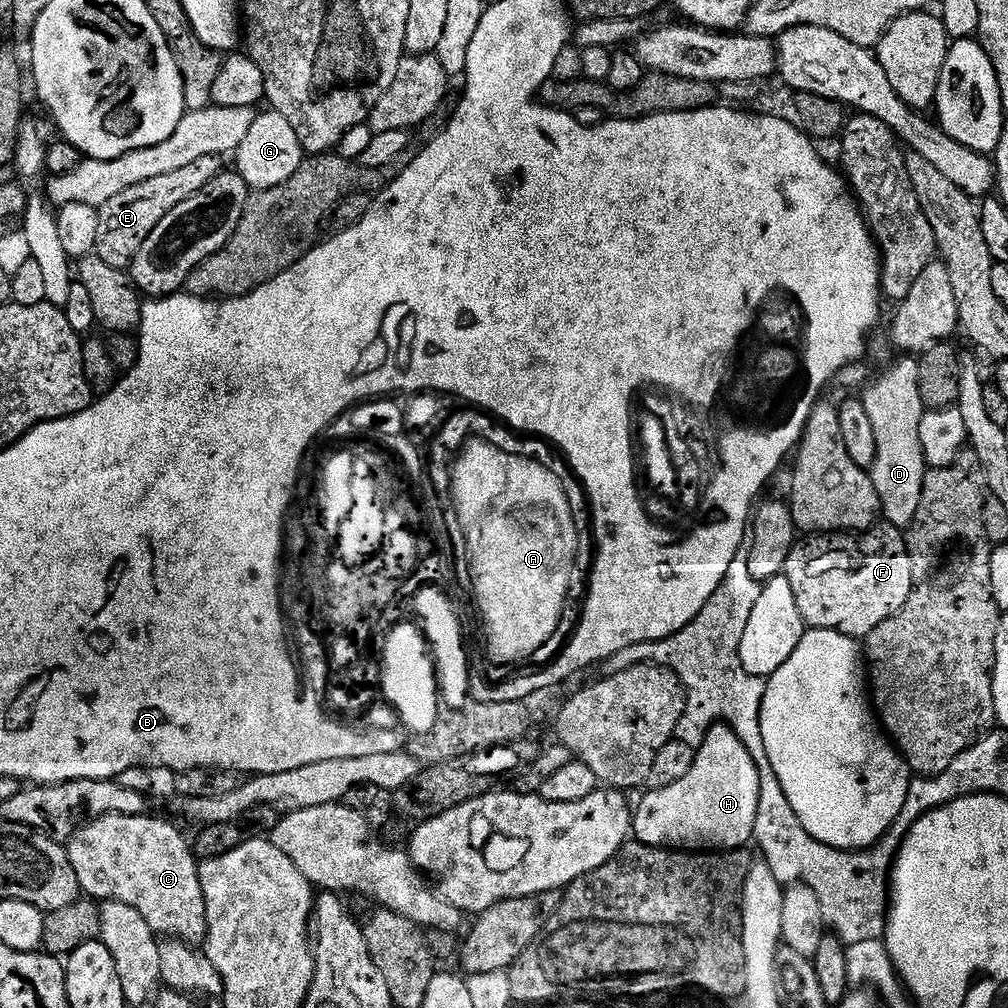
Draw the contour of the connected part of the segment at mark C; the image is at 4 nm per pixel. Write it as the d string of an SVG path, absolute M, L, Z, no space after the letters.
M145 814L142 816L103 816L97 820L93 820L90 824L85 824L83 828L77 830L72 839L67 841L66 847L68 857L70 858L70 866L74 866L74 874L78 874L78 882L80 883L81 893L85 897L91 898L97 902L126 902L126 906L134 906L134 910L138 910L138 914L142 914L142 918L146 918L146 922L150 926L150 930L155 932L157 937L171 938L173 940L183 940L184 943L193 946L203 945L204 939L208 936L208 923L206 922L206 898L202 894L202 882L200 881L200 864L197 861L196 853L193 845L184 841L184 836L171 824L168 820L159 820L153 814Z

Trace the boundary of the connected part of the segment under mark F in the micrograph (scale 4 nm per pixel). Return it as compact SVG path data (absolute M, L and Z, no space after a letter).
M883 527L863 534L812 534L794 544L782 575L794 590L798 610L808 628L834 630L844 636L867 638L873 630L882 626L882 622L894 618L894 614L906 606L906 598L910 598L912 589L912 559L908 553L908 542L901 529Z

